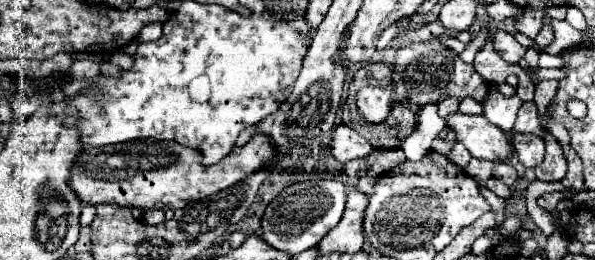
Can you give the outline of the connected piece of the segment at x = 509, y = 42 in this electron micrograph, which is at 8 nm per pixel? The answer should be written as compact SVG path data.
M498 30L492 36L492 48L500 58L504 58L510 64L518 64L526 52L526 48L512 34L508 34L504 30Z

